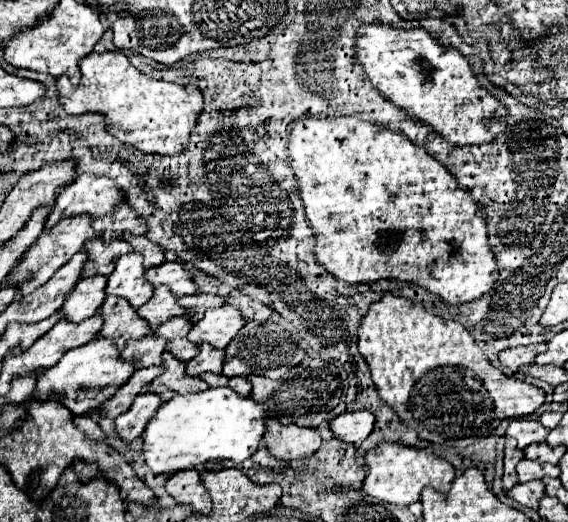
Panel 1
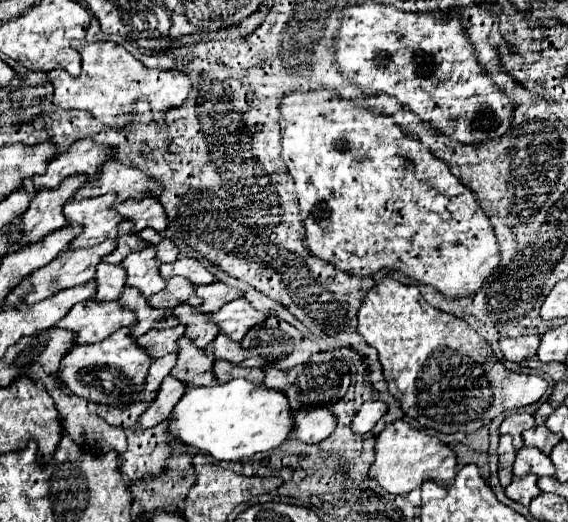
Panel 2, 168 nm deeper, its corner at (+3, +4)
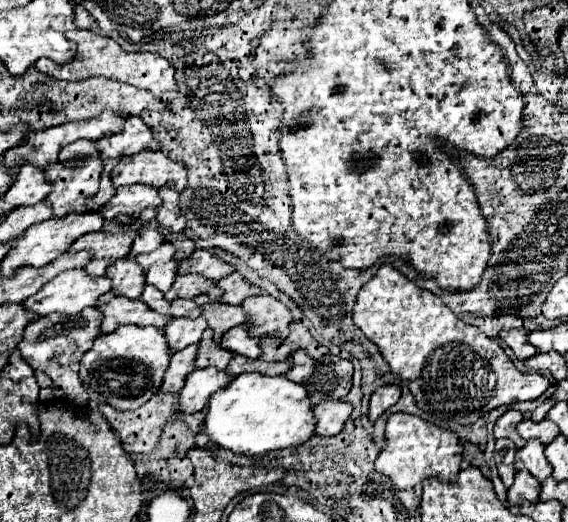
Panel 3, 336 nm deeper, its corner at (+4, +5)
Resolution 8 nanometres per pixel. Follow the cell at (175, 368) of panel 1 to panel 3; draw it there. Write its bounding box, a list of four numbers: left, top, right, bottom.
[196,328,234,370]

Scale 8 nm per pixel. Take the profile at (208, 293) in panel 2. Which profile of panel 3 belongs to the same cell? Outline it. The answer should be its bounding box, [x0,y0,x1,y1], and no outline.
[218,272,254,304]

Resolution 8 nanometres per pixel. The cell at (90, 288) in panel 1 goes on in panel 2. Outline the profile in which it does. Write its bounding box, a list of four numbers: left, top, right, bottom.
[95,263,125,301]

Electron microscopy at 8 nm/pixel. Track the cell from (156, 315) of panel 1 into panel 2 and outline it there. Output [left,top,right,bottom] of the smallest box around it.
[149,277,201,309]

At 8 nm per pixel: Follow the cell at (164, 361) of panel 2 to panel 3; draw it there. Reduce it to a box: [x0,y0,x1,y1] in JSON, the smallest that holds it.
[160,344,198,392]

